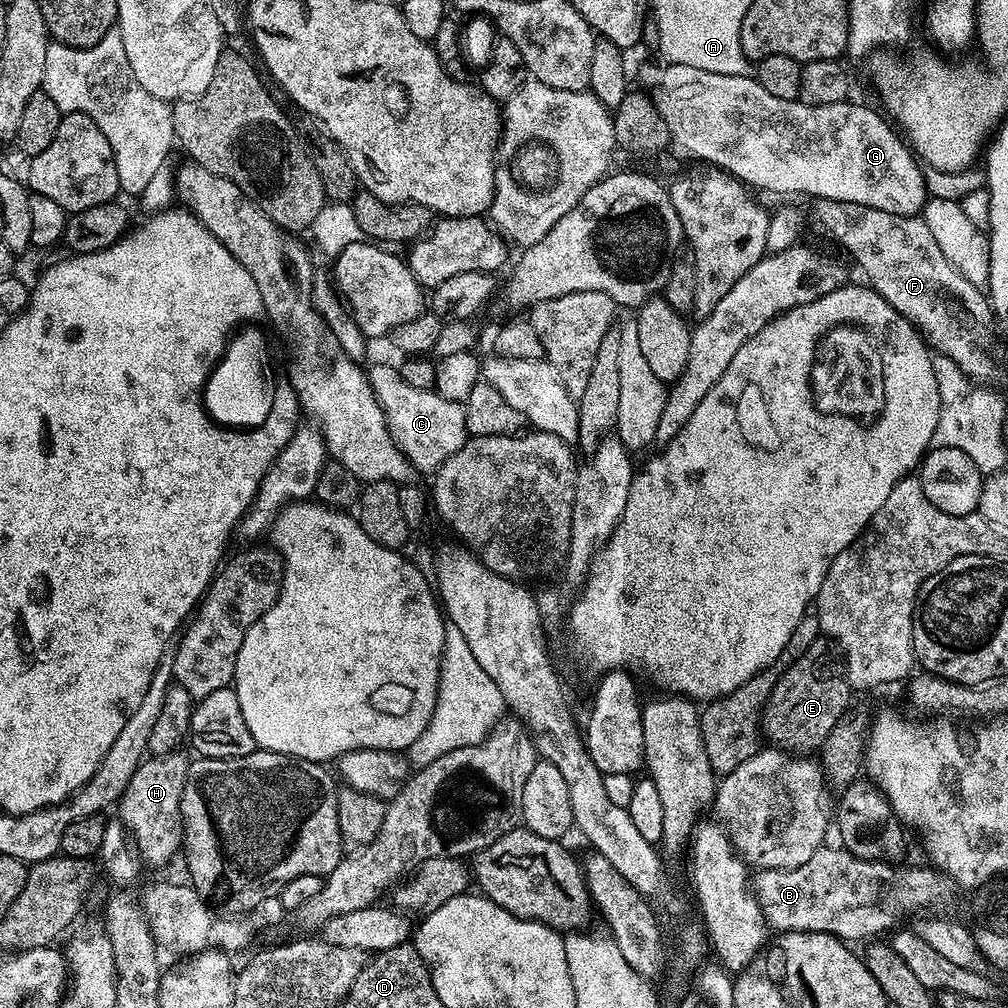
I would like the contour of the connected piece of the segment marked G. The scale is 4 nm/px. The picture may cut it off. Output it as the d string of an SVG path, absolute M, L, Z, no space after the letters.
M668 64L665 69L660 76L660 85L654 91L656 108L666 122L671 143L685 148L696 159L693 161L721 168L752 190L761 188L764 192L777 192L780 196L801 192L816 200L858 202L858 206L870 206L899 216L923 213L930 199L925 169L902 139L901 133L879 111L876 113L864 104L853 102L814 106L805 104L801 99L774 98L774 94L769 94L759 80L748 74L710 74L710 70L677 64Z

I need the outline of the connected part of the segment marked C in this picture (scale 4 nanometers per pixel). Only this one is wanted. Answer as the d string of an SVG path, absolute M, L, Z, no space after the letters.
M376 364L370 368L372 389L382 406L392 439L417 473L435 473L446 460L470 439L464 405L459 400L447 400L435 390L418 390L402 378L399 367Z

